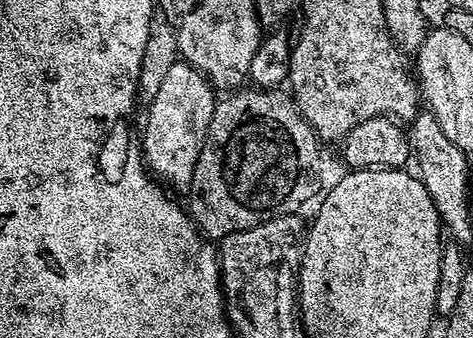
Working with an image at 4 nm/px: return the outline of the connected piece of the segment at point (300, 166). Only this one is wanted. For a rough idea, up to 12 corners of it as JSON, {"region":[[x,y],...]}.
{"region":[[280,87],[217,100],[188,216],[208,239],[295,214],[321,146]]}

